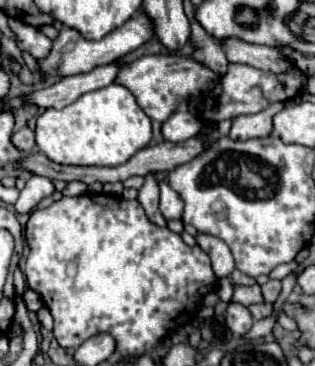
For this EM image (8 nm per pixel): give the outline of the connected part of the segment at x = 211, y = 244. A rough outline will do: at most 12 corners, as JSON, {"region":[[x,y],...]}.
{"region":[[197,235],[209,255],[215,277],[235,269],[231,249],[221,239]]}

